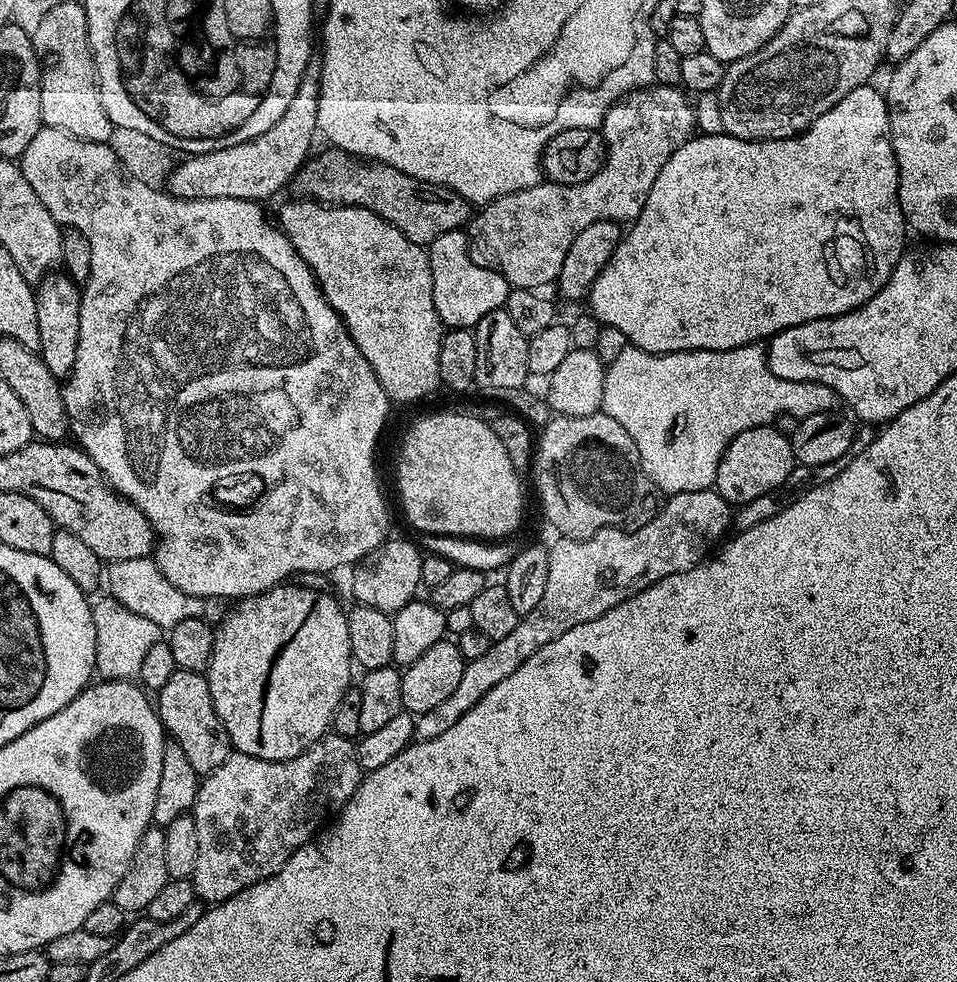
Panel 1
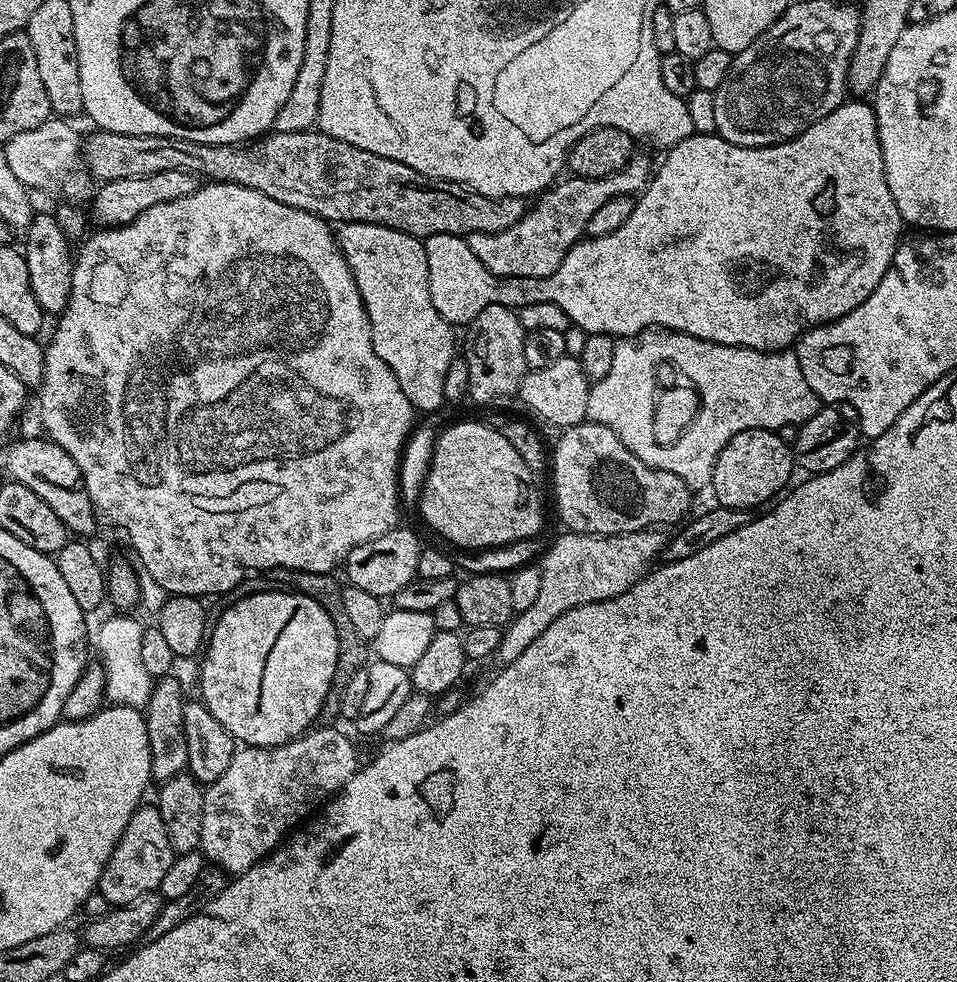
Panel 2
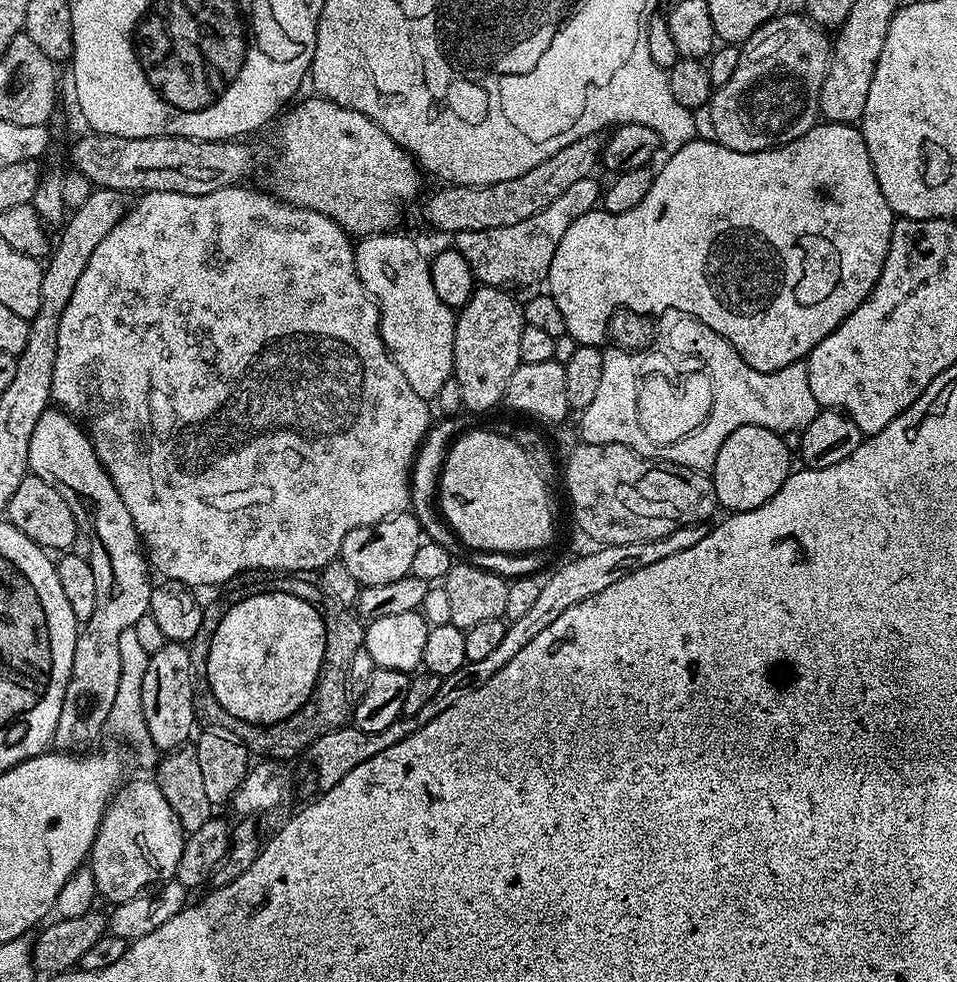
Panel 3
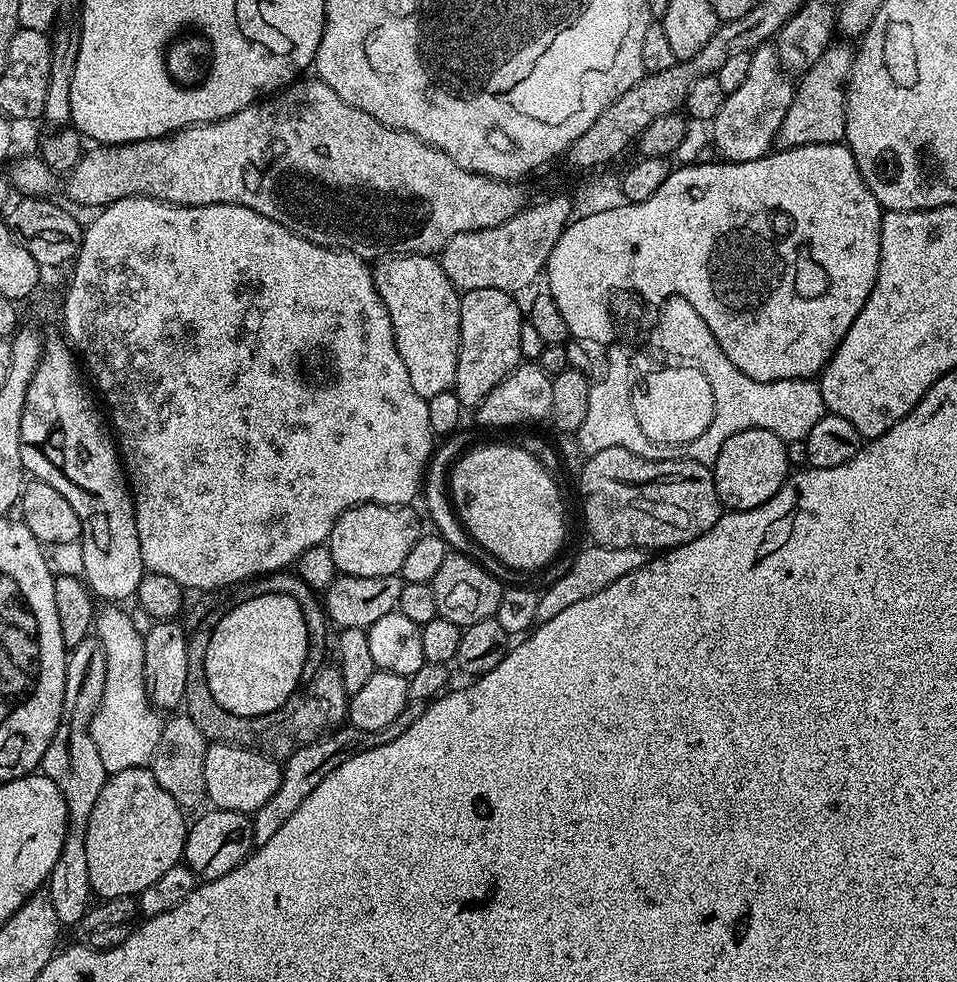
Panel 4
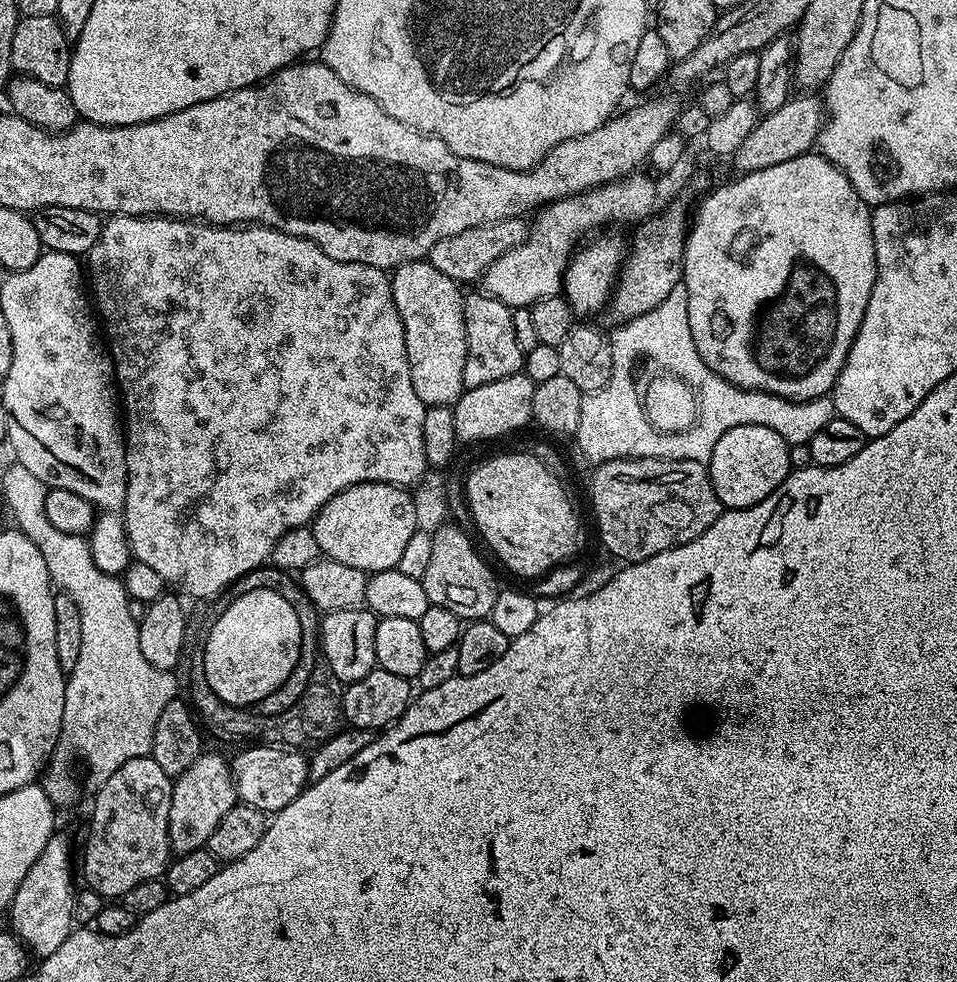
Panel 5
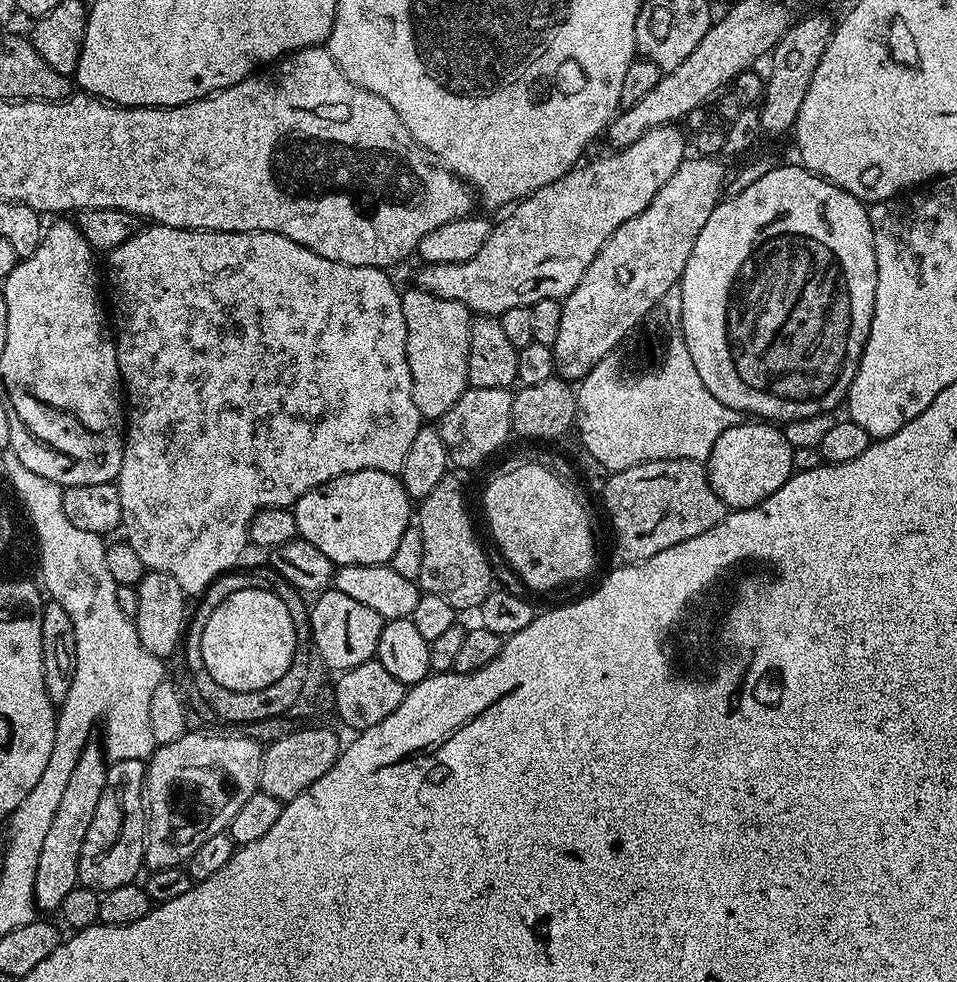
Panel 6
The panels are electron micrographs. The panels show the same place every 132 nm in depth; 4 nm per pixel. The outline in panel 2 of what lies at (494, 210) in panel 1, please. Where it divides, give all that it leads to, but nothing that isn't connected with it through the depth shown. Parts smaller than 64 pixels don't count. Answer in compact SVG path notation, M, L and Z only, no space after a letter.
M636 154L622 170L606 178L567 179L553 183L552 187L535 201L537 204L533 208L531 205L524 216L518 218L514 226L510 226L510 230L494 234L485 232L470 234L466 239L470 250L474 250L474 258L478 258L478 262L482 262L482 266L486 266L486 270L490 270L495 276L542 278L554 274L554 270L562 266L562 258L566 258L568 251L580 243L589 220L607 201L616 195L635 197L648 187L650 168L648 172L647 162L640 157L640 154Z

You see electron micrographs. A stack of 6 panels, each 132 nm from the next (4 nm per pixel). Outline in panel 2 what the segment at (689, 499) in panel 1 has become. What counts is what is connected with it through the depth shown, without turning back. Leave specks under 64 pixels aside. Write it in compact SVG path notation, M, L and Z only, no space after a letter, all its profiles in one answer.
M645 530L621 536L587 536L581 532L565 531L564 536L558 537L552 545L549 543L538 564L542 574L538 598L526 610L515 613L503 629L495 663L503 666L514 662L514 658L518 658L518 654L522 654L522 650L526 650L526 646L530 646L530 642L534 642L534 638L554 622L554 618L562 618L566 610L609 600L634 586L634 582L648 575L661 559L666 543L666 536L662 533L660 530Z

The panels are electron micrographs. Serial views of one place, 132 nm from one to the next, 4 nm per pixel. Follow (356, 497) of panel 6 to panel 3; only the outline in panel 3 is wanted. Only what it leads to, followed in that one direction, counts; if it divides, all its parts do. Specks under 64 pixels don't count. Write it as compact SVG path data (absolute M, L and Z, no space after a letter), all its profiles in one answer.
M405 510L377 524L350 530L350 534L342 538L338 559L363 587L382 586L382 582L395 582L397 578L409 575L414 554L421 543L422 531L418 518L411 511Z

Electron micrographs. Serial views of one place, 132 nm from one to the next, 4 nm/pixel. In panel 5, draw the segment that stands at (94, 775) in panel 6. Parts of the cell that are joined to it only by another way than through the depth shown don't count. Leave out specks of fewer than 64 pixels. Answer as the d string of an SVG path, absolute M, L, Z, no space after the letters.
M57 830L38 854L38 862L26 870L26 878L22 878L22 886L18 886L6 913L7 919L12 919L11 931L33 957L54 954L62 942L69 940L74 931L77 891L77 885L72 885L72 844L63 830Z

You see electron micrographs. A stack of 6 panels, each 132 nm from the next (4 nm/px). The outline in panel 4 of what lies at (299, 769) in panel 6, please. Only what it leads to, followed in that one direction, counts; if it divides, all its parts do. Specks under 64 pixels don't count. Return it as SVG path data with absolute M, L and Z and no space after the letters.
M209 743L206 750L206 800L213 809L255 814L278 794L281 765L271 756L239 744Z

